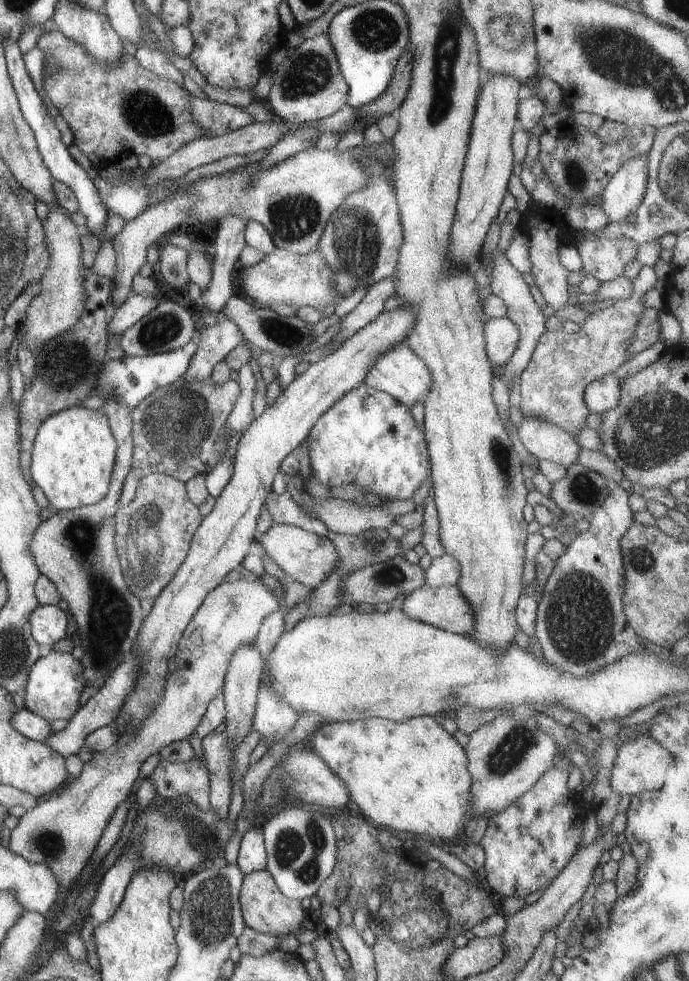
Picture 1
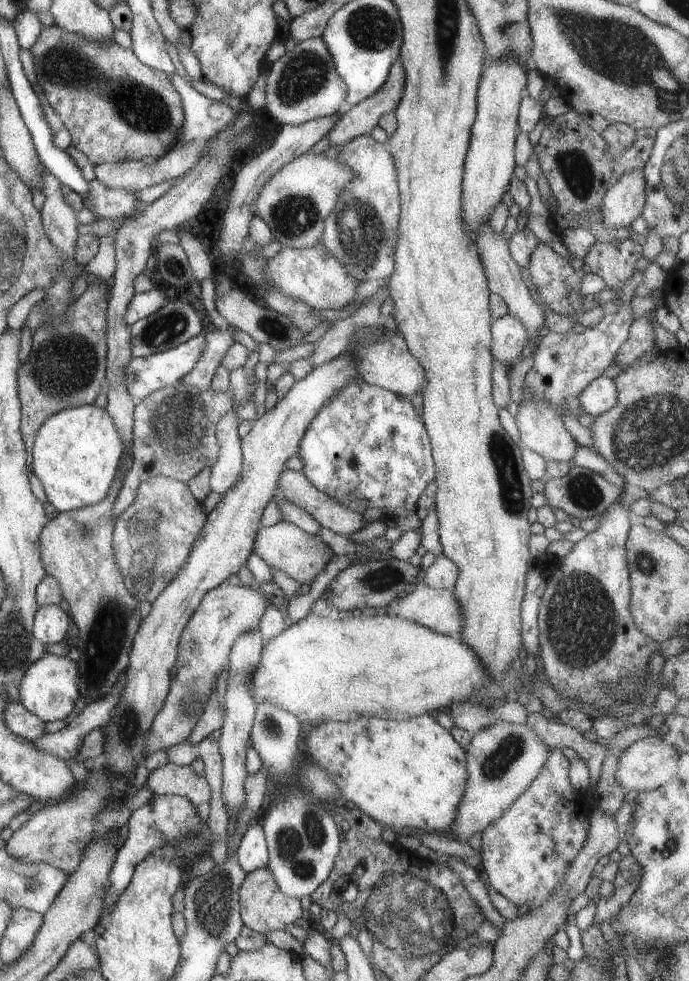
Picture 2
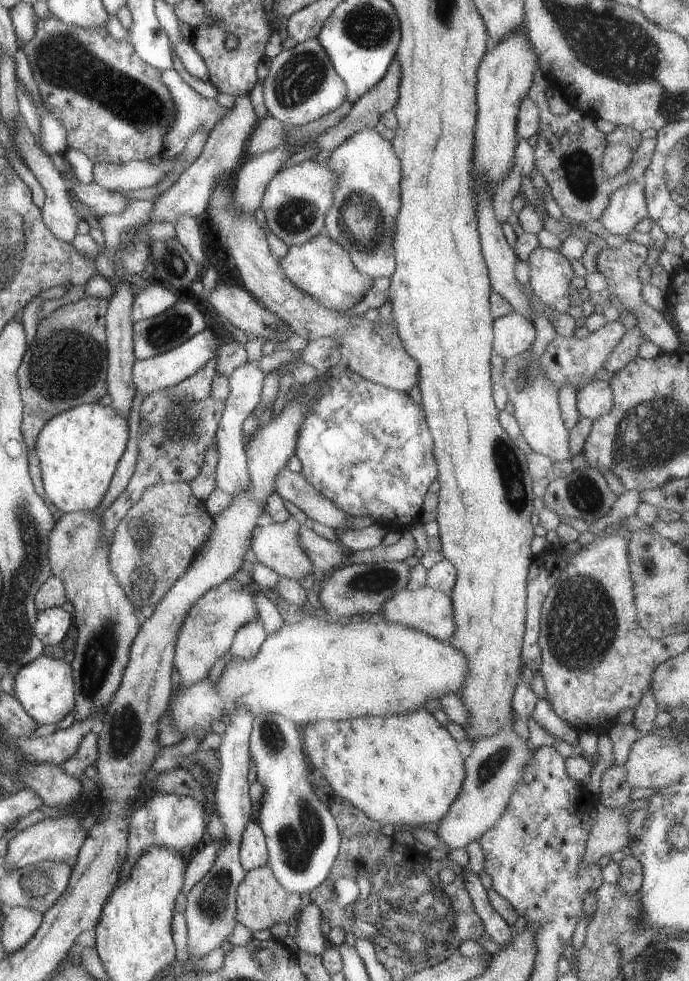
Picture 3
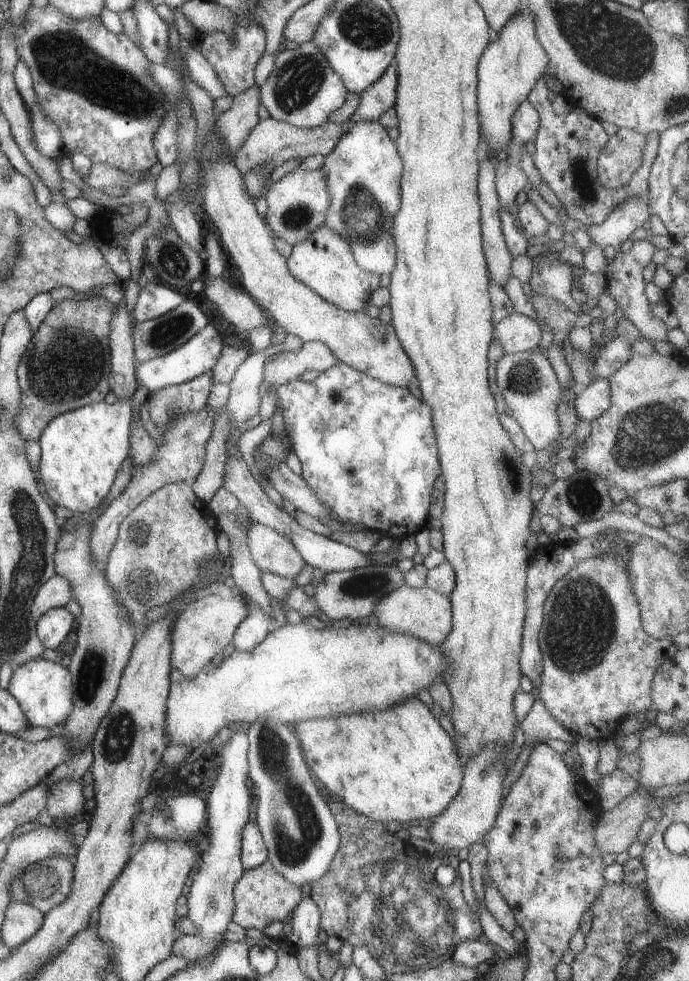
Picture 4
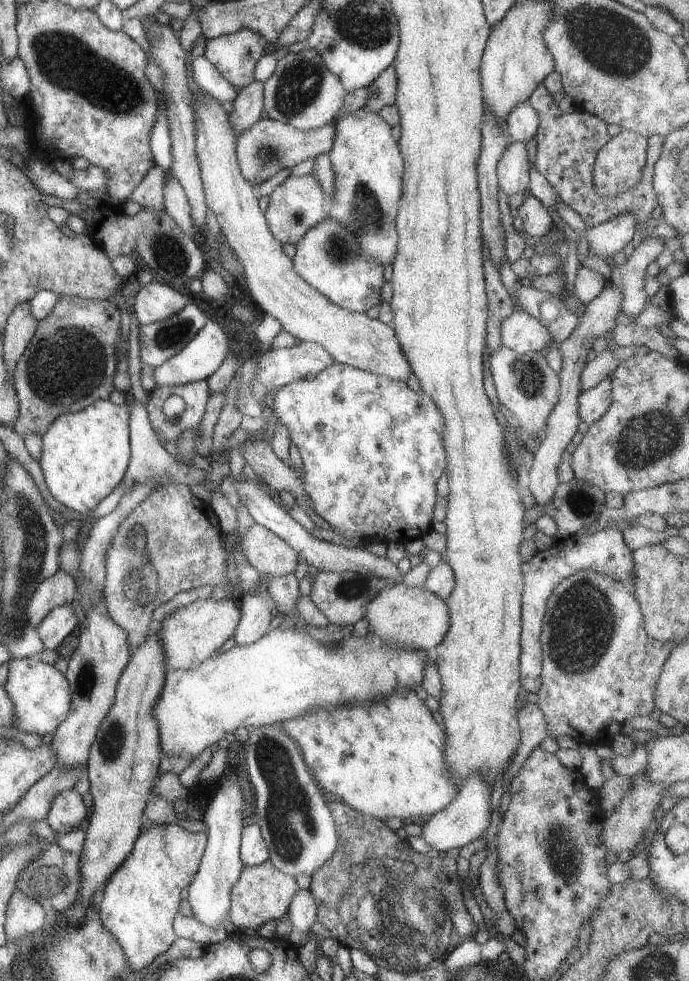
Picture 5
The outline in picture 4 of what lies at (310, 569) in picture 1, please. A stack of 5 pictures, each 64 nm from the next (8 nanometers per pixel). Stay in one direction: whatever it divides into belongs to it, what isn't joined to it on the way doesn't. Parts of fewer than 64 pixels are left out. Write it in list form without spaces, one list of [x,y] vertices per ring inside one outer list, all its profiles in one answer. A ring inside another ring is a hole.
[[[252,523],[245,533],[250,557],[263,573],[294,579],[305,564],[293,544],[272,528]]]

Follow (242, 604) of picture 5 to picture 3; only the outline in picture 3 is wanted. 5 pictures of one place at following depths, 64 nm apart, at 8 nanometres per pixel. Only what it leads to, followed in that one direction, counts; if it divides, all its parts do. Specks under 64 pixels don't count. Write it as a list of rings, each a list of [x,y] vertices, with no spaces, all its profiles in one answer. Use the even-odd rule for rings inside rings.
[[[258,616],[242,624],[236,630],[228,648],[232,659],[245,660],[254,657],[266,636],[267,634]]]

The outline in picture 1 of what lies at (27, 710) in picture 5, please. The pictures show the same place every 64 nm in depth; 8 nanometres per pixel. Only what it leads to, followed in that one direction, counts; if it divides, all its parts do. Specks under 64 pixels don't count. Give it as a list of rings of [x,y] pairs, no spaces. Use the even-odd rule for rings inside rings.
[[[47,649],[34,662],[27,677],[26,686],[22,690],[24,707],[47,722],[55,718],[63,718],[67,721],[80,707],[77,700],[84,688],[82,666],[79,660],[71,657],[70,653],[63,654]]]

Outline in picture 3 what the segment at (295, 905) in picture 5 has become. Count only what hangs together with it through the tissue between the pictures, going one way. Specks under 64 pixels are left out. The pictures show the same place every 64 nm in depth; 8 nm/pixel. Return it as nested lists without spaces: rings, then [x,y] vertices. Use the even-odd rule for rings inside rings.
[[[310,902],[304,908],[300,908],[296,920],[293,922],[296,933],[292,938],[299,950],[319,956],[325,950],[328,943],[319,930],[321,918],[316,904]]]

